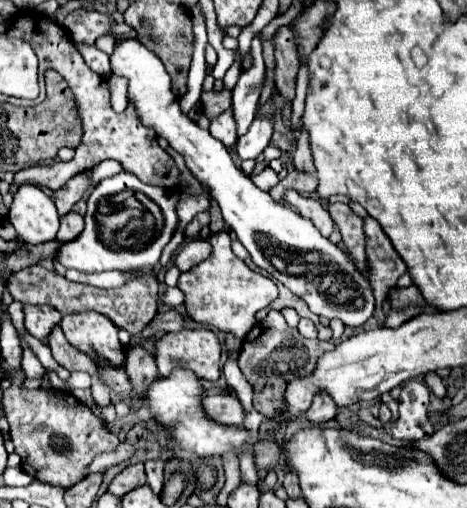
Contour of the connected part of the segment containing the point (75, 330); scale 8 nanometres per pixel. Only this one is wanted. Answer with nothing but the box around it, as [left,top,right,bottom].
[60,312,126,366]

